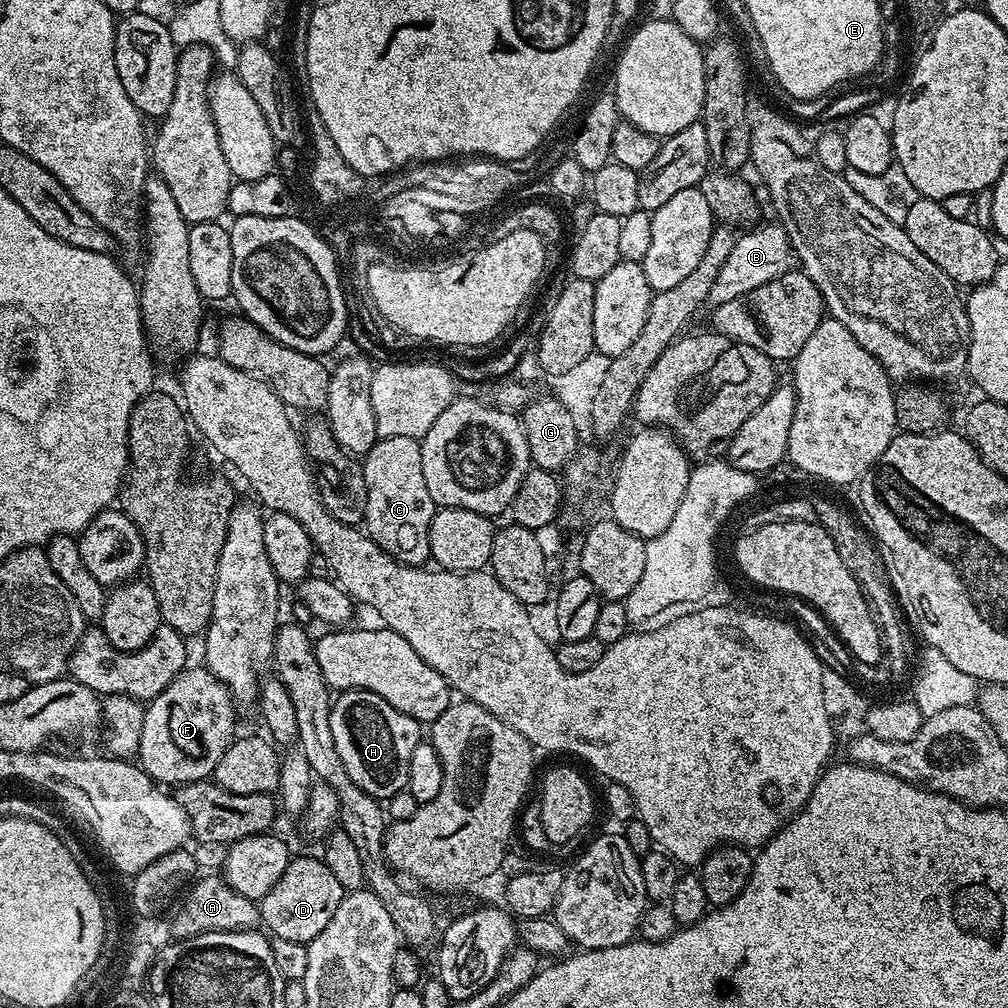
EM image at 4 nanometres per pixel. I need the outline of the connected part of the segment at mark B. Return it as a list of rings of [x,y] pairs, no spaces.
[[[778,222],[753,227],[739,233],[734,242],[734,250],[730,250],[722,270],[718,270],[718,278],[714,278],[714,286],[710,286],[707,307],[709,309],[722,306],[722,302],[734,302],[742,298],[742,294],[751,294],[758,286],[766,286],[774,278],[789,271],[788,259],[793,259],[792,244],[788,241],[786,230]]]

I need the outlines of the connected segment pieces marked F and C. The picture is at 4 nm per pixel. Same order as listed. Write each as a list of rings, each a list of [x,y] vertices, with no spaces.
[[[207,666],[192,667],[184,667],[162,694],[147,701],[144,710],[138,763],[161,786],[209,779],[216,771],[218,758],[237,735],[238,705],[231,692]]]
[[[377,439],[376,445],[363,457],[362,471],[366,493],[363,523],[368,524],[367,535],[400,564],[423,565],[429,559],[428,531],[438,506],[430,498],[430,490],[426,490],[426,478],[422,478],[420,440]]]

